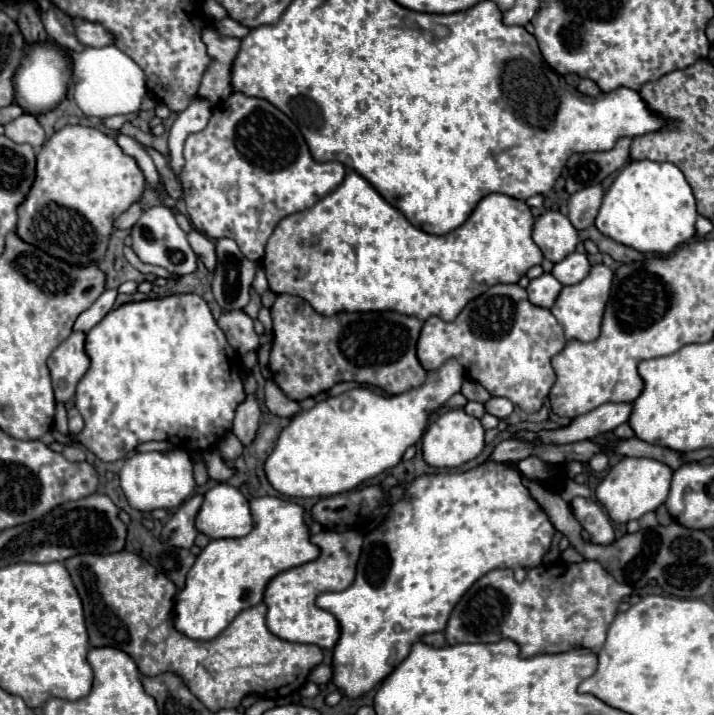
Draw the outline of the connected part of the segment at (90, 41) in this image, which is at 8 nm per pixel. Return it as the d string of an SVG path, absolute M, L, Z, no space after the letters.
M71 18L73 28L75 28L75 36L81 44L85 46L107 46L113 44L113 38L109 32L105 32L105 28L101 24L95 22L87 22L83 18Z

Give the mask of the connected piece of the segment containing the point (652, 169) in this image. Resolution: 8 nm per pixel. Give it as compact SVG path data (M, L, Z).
M631 160L603 196L595 226L605 236L637 252L671 254L695 236L697 204L683 172L669 162Z

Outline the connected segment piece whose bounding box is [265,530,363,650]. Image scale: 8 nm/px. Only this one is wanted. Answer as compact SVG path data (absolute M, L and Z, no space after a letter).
M323 530L315 534L311 542L315 542L321 548L321 556L317 560L285 570L269 582L265 590L265 604L269 608L267 628L283 640L301 642L301 644L317 644L321 648L333 650L339 640L339 622L331 612L319 610L315 606L315 598L323 592L345 590L353 584L363 536L357 530L345 530L345 532Z

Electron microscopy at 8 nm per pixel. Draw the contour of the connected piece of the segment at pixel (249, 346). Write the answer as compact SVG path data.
M223 310L217 318L217 326L225 332L229 344L239 354L259 348L259 336L253 330L253 320L243 310Z

